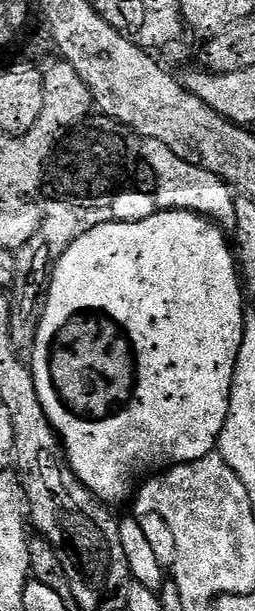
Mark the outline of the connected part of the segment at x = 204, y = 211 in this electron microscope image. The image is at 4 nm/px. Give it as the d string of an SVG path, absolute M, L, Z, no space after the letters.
M144 140L142 144L143 163L149 164L156 175L156 203L161 209L173 212L197 212L200 216L219 224L225 230L235 229L234 206L237 197L228 183L206 170L202 170L197 164L186 162L157 140Z

